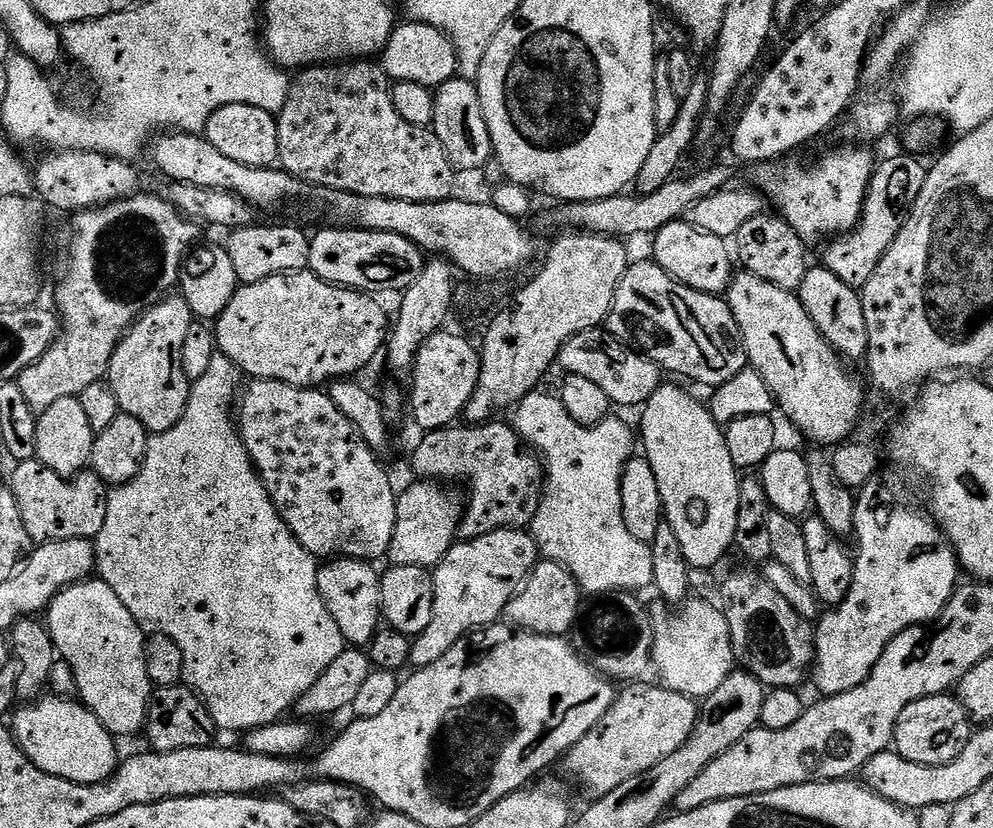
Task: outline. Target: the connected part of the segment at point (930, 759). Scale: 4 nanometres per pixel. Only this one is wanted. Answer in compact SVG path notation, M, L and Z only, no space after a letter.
M955 695L927 696L918 702L910 702L906 710L902 710L896 723L894 748L902 758L910 762L942 766L946 762L954 762L954 758L962 754L973 731L973 721Z

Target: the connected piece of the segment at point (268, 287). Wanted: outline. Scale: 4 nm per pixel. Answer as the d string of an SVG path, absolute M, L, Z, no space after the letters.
M297 270L295 272L285 272L283 276L271 276L262 282L253 284L240 284L237 287L234 298L230 298L230 306L222 315L217 316L214 321L214 331L216 334L216 347L234 366L238 366L245 377L258 380L277 380L286 382L295 388L315 388L327 386L333 380L343 380L355 377L356 372L360 372L376 355L381 355L382 349L386 344L386 333L390 328L390 316L384 313L384 308L379 304L379 299L373 298L367 292L358 292L355 288L342 288L338 284L331 284L322 278L318 278L314 273L307 270Z

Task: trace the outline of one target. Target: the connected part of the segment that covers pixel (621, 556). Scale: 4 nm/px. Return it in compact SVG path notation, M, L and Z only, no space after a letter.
M544 390L523 396L512 414L512 429L539 455L544 466L544 497L530 525L530 535L536 541L537 553L543 559L564 567L578 582L581 593L587 595L588 592L592 596L600 596L603 592L640 594L643 588L651 589L654 585L652 545L634 538L634 534L626 530L626 518L622 518L622 474L634 455L633 425L631 428L624 420L609 418L589 428L578 426L578 422L566 414L559 395L547 396Z

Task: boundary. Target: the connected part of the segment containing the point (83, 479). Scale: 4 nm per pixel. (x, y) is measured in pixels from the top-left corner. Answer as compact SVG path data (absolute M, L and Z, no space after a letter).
M37 459L21 460L15 467L10 487L14 498L18 498L22 522L26 522L26 530L37 545L70 538L92 540L99 534L102 522L106 522L106 502L110 488L95 472L85 470L71 478L59 476Z

